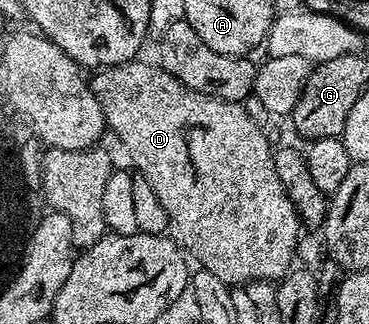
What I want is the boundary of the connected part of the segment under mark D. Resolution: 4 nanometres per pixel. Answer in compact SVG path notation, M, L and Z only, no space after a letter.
M141 61L104 67L88 79L88 84L103 108L106 127L117 133L122 148L129 153L132 169L155 188L159 204L167 208L169 230L177 245L200 269L219 276L230 288L254 280L284 278L303 223L285 195L279 172L275 172L274 147L269 146L268 136L242 103L195 92L195 88L179 84L161 65Z

